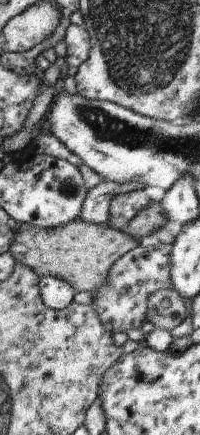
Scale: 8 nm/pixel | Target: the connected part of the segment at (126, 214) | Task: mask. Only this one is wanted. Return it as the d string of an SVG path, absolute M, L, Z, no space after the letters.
M143 189L113 197L109 205L108 226L115 230L122 229L141 209L147 208L150 202Z

